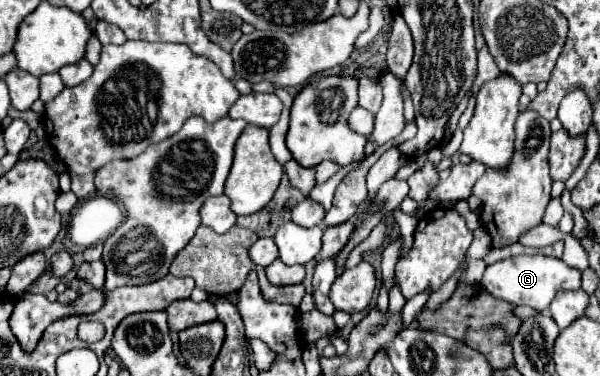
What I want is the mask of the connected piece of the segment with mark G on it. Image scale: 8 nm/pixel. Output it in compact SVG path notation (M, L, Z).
M520 255L520 257L512 257L512 259L498 261L494 265L488 265L480 285L486 291L490 291L494 297L504 299L508 303L528 305L528 307L534 307L536 311L546 311L556 291L580 289L580 271L568 267L562 259L556 259L556 257Z

